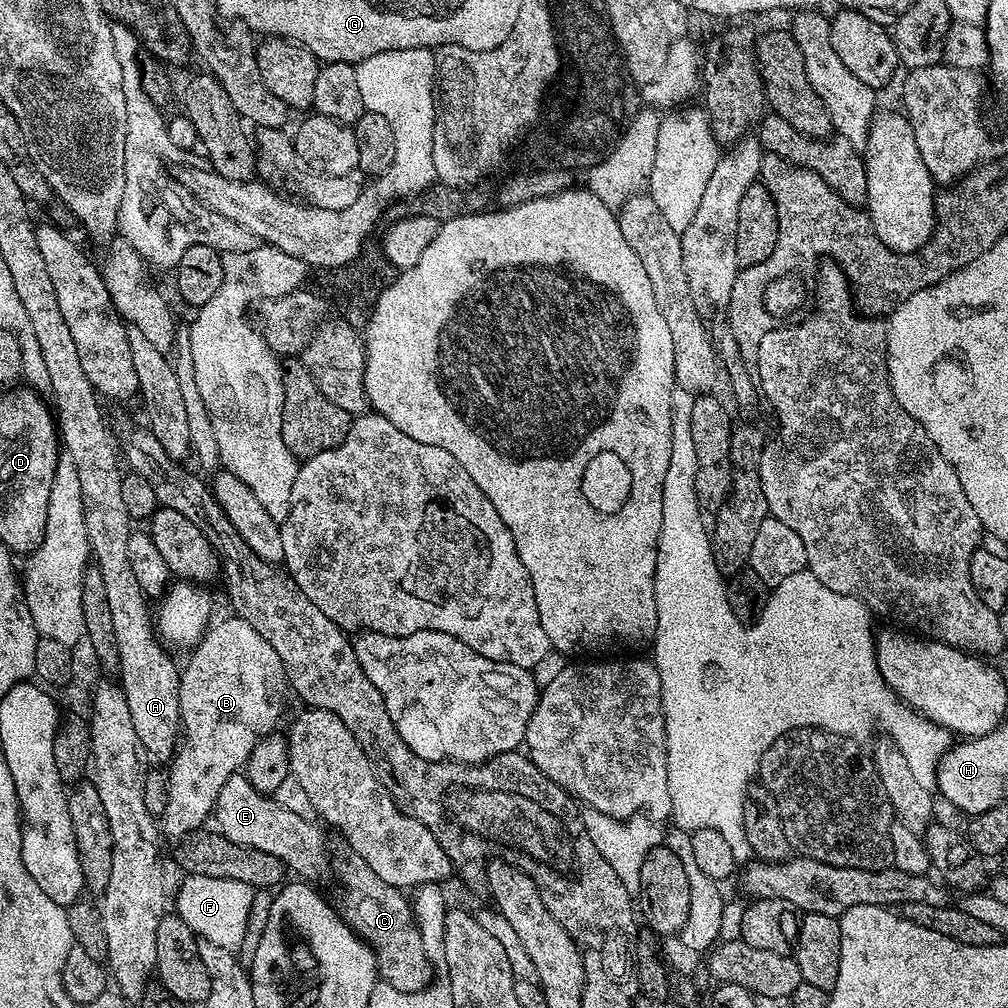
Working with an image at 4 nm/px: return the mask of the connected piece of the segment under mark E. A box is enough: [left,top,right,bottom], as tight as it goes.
[214,774,330,882]

